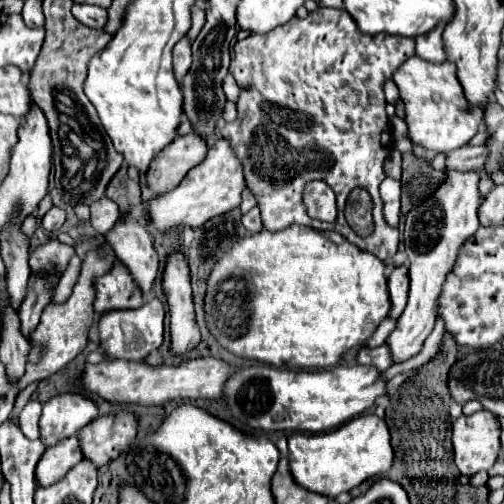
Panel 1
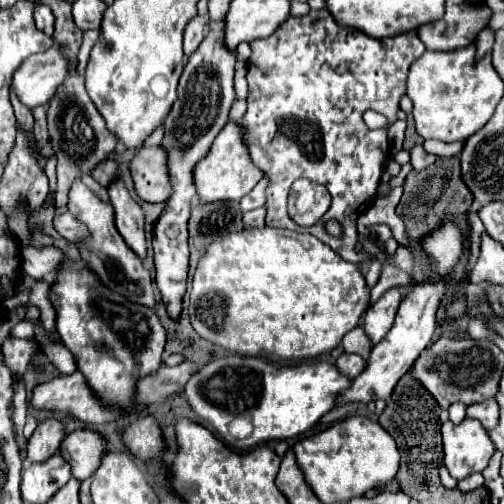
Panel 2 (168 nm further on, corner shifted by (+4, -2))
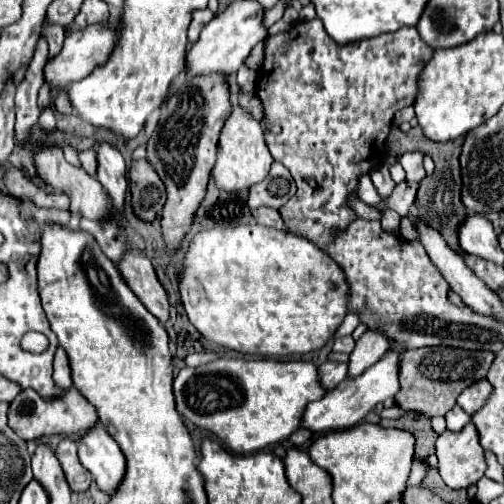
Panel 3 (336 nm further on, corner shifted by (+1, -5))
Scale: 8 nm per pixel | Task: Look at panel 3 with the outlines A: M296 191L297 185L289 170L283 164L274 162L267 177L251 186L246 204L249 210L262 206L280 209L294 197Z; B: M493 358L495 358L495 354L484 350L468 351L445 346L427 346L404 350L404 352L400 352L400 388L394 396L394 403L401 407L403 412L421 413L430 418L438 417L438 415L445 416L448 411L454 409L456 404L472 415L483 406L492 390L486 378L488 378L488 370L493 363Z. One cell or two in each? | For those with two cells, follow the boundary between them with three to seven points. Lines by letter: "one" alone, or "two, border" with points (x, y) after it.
A: one
B: two, border (485, 380), (480, 379), (468, 386), (457, 397), (457, 403)

